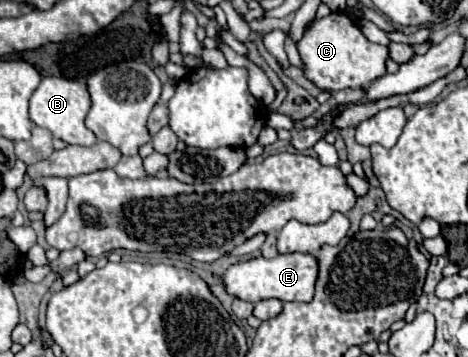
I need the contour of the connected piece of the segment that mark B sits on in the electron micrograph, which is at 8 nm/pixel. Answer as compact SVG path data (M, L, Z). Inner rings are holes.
M46 76L40 87L30 97L30 119L38 125L48 129L54 137L70 143L70 145L84 145L90 147L96 143L96 135L84 125L86 113L90 111L91 99L86 89L85 79L64 79L62 76Z

